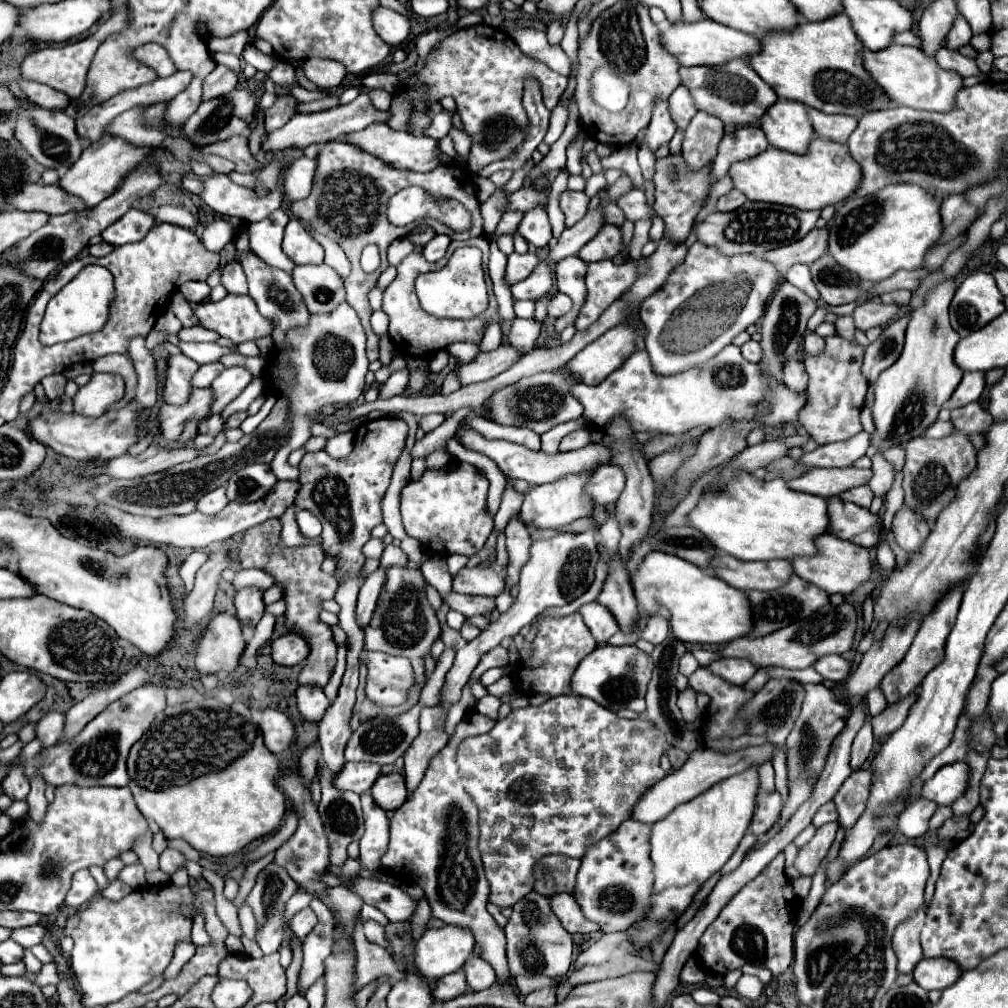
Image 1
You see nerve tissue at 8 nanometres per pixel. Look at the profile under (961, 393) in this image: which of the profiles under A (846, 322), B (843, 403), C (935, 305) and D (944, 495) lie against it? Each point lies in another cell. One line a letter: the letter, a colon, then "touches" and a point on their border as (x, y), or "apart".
A: apart
B: apart
C: touches (955, 389)
D: touches (964, 405)

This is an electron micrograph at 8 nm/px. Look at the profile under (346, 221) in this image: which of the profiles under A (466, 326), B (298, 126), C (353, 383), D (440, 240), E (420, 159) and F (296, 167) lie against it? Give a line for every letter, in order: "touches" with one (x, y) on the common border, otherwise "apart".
A: touches (467, 239)
B: touches (328, 141)
C: touches (362, 327)
D: touches (446, 234)
E: touches (385, 161)
F: touches (311, 183)

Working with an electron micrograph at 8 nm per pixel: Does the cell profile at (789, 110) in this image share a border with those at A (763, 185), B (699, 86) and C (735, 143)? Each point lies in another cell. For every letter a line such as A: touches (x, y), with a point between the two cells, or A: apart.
A: touches (791, 151)
B: touches (766, 110)
C: touches (764, 134)

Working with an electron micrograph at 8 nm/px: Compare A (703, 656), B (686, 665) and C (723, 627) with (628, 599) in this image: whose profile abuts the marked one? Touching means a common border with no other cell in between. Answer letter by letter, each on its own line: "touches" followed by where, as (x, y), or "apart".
A: apart
B: apart
C: touches (633, 592)

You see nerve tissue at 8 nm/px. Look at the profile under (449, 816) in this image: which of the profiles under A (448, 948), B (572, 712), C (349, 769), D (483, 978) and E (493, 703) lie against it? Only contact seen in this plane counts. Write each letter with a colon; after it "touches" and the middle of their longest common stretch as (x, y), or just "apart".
A: touches (466, 927)
B: touches (476, 806)
C: apart
D: touches (490, 965)
E: touches (483, 715)

